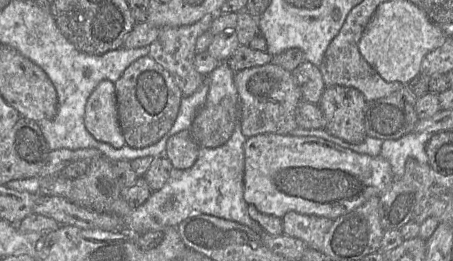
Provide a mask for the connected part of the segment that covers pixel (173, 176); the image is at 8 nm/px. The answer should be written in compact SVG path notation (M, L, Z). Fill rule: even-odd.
M239 123L236 125L229 140L222 146L216 148L200 147L198 157L192 167L171 171L170 177L165 185L158 191L151 193L149 198L139 207L135 208L129 215L122 218L125 230L131 234L144 234L150 231L163 231L167 227L177 227L188 217L207 214L237 222L251 228L257 234L263 232L263 228L248 214L248 204L244 200L244 143L247 138L243 135Z

